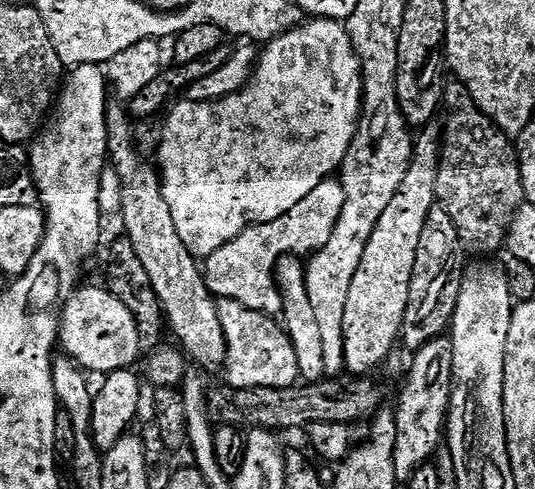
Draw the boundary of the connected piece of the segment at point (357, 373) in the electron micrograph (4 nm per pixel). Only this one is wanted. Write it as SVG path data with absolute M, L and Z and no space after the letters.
M432 122L414 137L411 165L405 179L397 194L393 194L393 202L385 206L385 214L381 214L369 238L369 246L361 256L361 266L357 266L357 274L353 274L343 319L343 362L352 377L366 377L370 373L367 371L382 360L384 363L400 343L405 310L409 306L413 266L417 262L417 246L421 246L421 230L425 230L429 210L437 204L435 191L440 151L441 128Z

